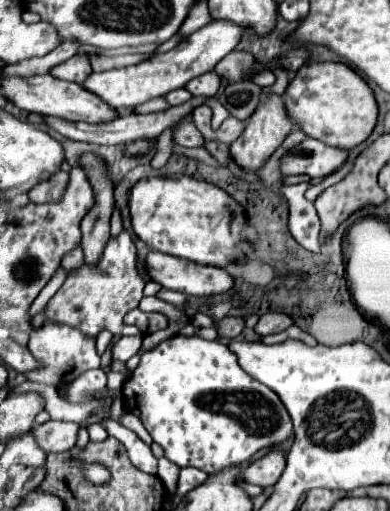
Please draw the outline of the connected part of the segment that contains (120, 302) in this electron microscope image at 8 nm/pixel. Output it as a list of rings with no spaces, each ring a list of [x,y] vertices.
[[[123,229],[117,237],[111,237],[107,241],[101,259],[95,265],[83,263],[67,275],[61,289],[45,307],[45,323],[69,325],[91,339],[95,339],[105,329],[113,335],[128,335],[128,326],[123,324],[123,317],[127,311],[139,305],[143,287],[145,279],[137,269],[137,249],[129,231]]]

